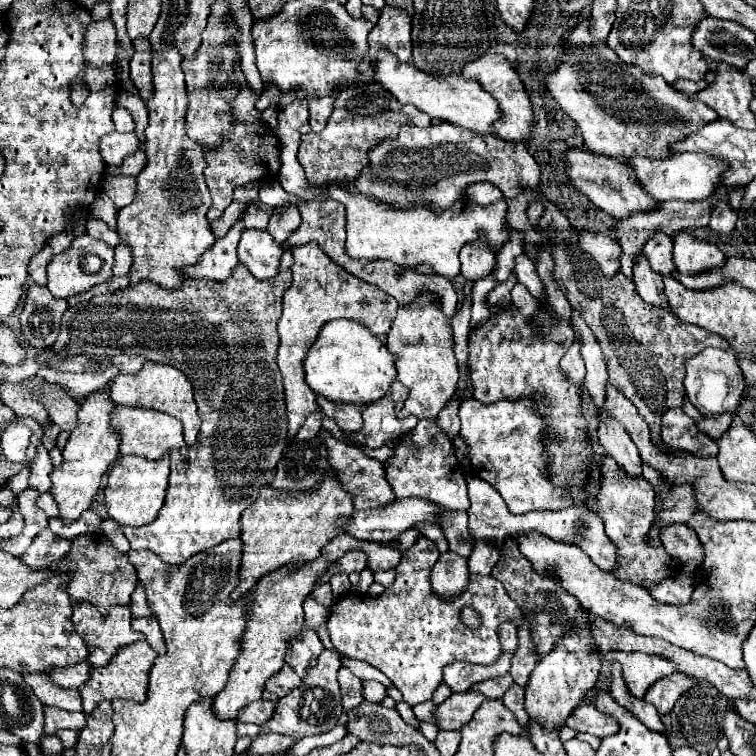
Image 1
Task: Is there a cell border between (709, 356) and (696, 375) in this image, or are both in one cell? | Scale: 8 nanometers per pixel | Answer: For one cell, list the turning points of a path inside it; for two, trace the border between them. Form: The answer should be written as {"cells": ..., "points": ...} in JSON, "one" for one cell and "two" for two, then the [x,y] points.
{"cells":"one","points":[[694,372]]}

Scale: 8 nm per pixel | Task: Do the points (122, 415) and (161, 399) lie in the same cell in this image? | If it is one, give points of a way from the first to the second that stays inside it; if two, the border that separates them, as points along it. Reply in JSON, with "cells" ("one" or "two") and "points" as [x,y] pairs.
{"cells":"two","points":[[115,404],[157,410],[157,412],[177,418],[177,420],[182,422],[184,439],[188,446]]}

